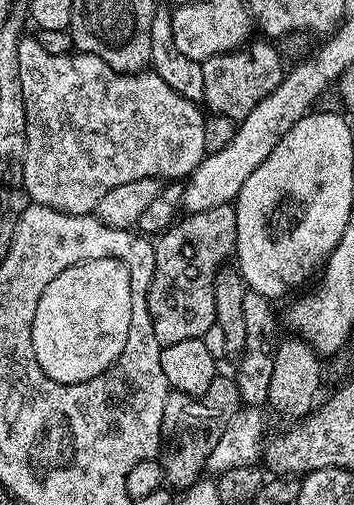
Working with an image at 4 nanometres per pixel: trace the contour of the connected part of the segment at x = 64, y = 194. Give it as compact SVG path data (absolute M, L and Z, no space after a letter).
M25 35L20 39L18 47L18 79L22 79L22 103L26 107L26 159L24 160L23 192L28 192L27 200L37 205L45 205L54 211L73 213L79 217L91 214L96 208L98 199L106 195L114 187L122 187L122 183L130 183L134 179L159 177L161 179L184 179L198 167L204 156L204 137L202 127L206 116L205 110L198 107L197 102L180 97L154 71L141 71L135 75L125 75L114 71L110 63L98 59L98 55L73 51L66 55L50 55L42 43L36 41L35 36Z

